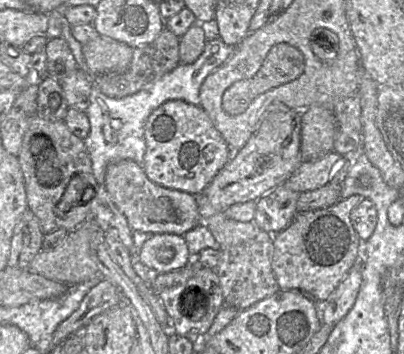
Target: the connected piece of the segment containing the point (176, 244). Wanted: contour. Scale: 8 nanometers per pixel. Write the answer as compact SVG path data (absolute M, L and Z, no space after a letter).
M170 234L152 235L136 256L155 274L181 270L194 261L184 237Z

